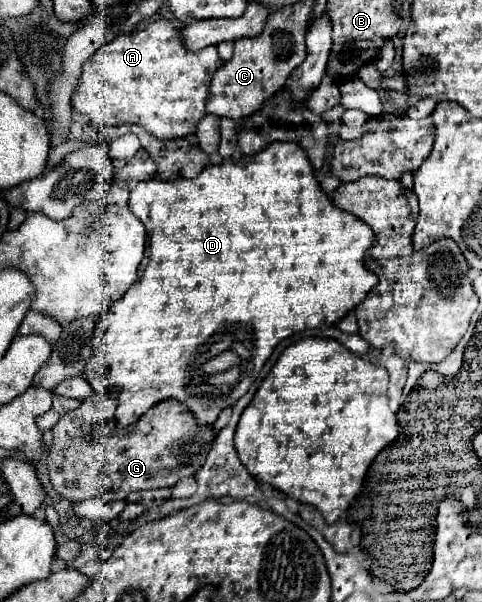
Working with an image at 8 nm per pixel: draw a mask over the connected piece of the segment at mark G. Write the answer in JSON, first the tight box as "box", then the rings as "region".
{"box":[46,391,216,501],"region":[[[92,391],[90,397],[82,399],[82,405],[78,409],[68,411],[54,425],[52,429],[54,441],[46,457],[46,467],[48,467],[54,489],[62,497],[70,501],[82,501],[82,499],[90,499],[98,495],[114,495],[116,499],[126,499],[132,491],[174,487],[180,479],[192,477],[204,465],[214,445],[214,437],[216,437],[214,425],[200,425],[196,415],[178,399],[164,399],[156,403],[142,415],[142,419],[122,429],[116,427],[114,411],[116,411],[114,397],[98,395],[96,391]]]}

